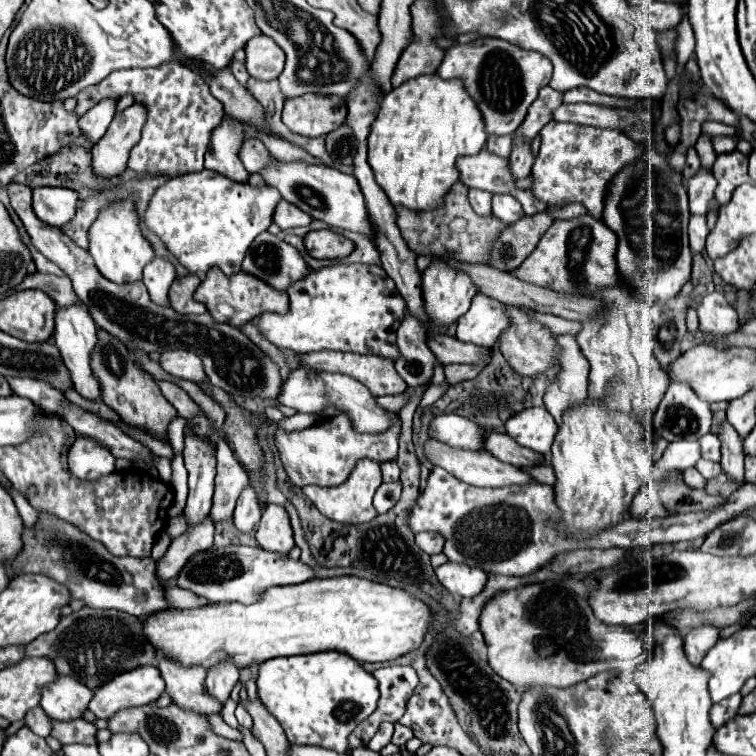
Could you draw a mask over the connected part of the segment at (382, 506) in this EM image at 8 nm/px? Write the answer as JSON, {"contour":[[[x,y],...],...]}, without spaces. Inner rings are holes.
{"contour":[[[400,481],[394,483],[382,483],[374,495],[374,507],[378,513],[386,513],[398,499],[400,499],[402,485]]]}

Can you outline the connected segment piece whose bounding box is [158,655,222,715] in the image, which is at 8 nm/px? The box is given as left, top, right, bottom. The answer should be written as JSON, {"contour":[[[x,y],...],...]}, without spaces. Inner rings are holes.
{"contour":[[[162,655],[158,659],[158,669],[162,679],[166,681],[166,693],[170,693],[172,701],[180,707],[188,707],[192,711],[200,711],[204,715],[220,715],[222,705],[214,699],[206,687],[206,671],[204,667],[186,667],[176,659]]]}

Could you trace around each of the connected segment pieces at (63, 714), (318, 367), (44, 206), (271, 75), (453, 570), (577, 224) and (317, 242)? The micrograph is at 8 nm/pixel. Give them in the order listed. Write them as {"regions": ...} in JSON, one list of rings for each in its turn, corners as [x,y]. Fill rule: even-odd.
{"regions":[[[[58,677],[54,683],[42,691],[42,709],[54,721],[74,721],[80,719],[92,699],[92,691],[78,683],[76,679]]],[[[318,351],[302,357],[302,365],[312,371],[330,371],[344,373],[368,387],[374,397],[398,395],[406,391],[404,379],[396,373],[392,359],[378,355],[358,355],[358,353],[332,353]]],[[[38,187],[34,189],[32,209],[42,223],[50,227],[66,225],[76,213],[78,195],[72,189],[64,187]]],[[[256,35],[244,47],[246,69],[260,81],[276,79],[284,69],[284,51],[266,35]]],[[[446,561],[444,565],[436,567],[438,581],[456,597],[472,597],[484,589],[486,573],[478,567],[468,567],[464,563]]],[[[580,215],[574,219],[558,219],[542,235],[530,257],[514,271],[522,281],[548,287],[560,293],[584,293],[590,295],[604,285],[612,285],[618,279],[616,267],[616,243],[618,237],[600,219],[592,215]]],[[[330,229],[310,231],[304,237],[304,245],[308,255],[314,259],[344,259],[354,251],[352,241]]]]}

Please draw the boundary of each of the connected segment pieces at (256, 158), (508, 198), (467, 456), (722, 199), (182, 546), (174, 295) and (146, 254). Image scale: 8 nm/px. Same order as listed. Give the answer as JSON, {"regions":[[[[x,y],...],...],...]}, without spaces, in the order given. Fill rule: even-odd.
{"regions":[[[[246,139],[240,149],[240,159],[250,173],[258,173],[264,167],[268,167],[268,163],[272,163],[274,157],[258,139]]],[[[492,195],[492,213],[504,223],[516,223],[524,217],[520,203],[512,195]]],[[[428,439],[426,447],[424,447],[424,453],[434,465],[444,467],[454,477],[458,477],[460,481],[464,481],[468,485],[474,485],[474,487],[492,487],[492,489],[496,489],[496,487],[512,487],[512,485],[534,483],[534,479],[524,469],[520,469],[516,465],[508,465],[508,463],[496,459],[494,455],[490,455],[488,451],[460,451],[460,449],[448,447],[440,441]]],[[[740,151],[718,155],[712,171],[714,171],[714,177],[718,181],[718,187],[716,187],[718,205],[726,205],[732,197],[732,191],[738,185],[752,183],[750,175],[748,175],[748,157],[742,155]]],[[[208,515],[206,519],[192,525],[186,533],[182,533],[180,537],[176,537],[172,541],[166,555],[156,563],[158,579],[168,581],[168,579],[176,577],[190,555],[194,555],[198,551],[206,551],[212,547],[212,539],[214,539],[214,521]]],[[[198,275],[176,277],[176,281],[170,287],[170,295],[168,295],[170,307],[174,311],[178,311],[178,313],[184,313],[184,315],[190,315],[190,313],[194,313],[194,315],[206,313],[206,307],[194,299],[194,291],[198,289],[200,283],[202,281],[200,281]]],[[[126,197],[122,201],[114,201],[114,203],[106,205],[88,229],[88,243],[90,243],[88,251],[94,257],[98,271],[106,279],[112,279],[114,283],[140,281],[142,269],[154,259],[152,245],[142,235],[138,221],[140,219],[138,219],[138,213],[136,213],[136,199]]]]}

